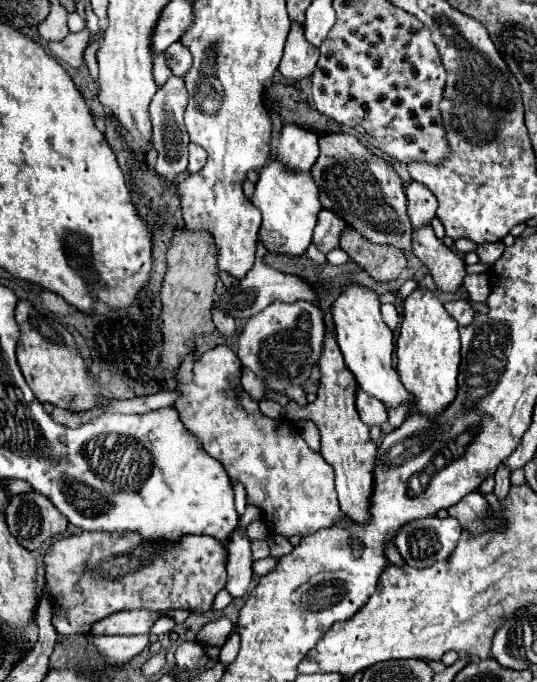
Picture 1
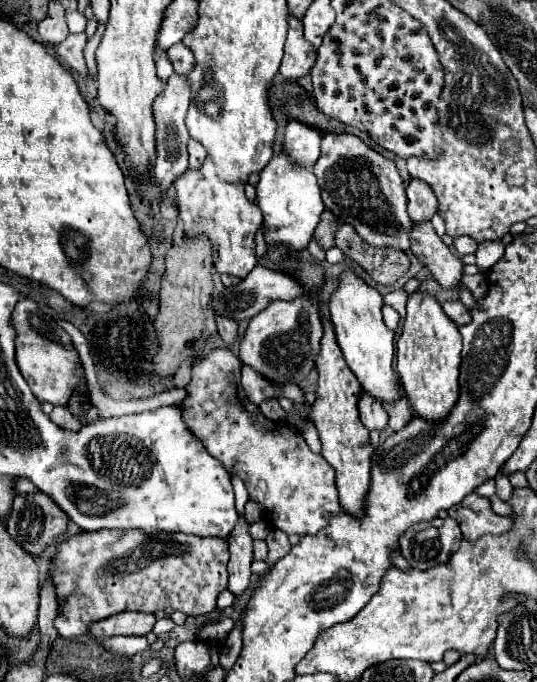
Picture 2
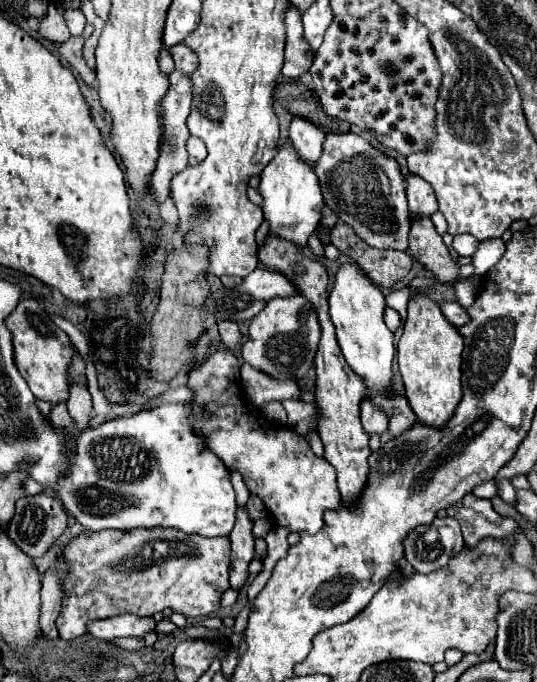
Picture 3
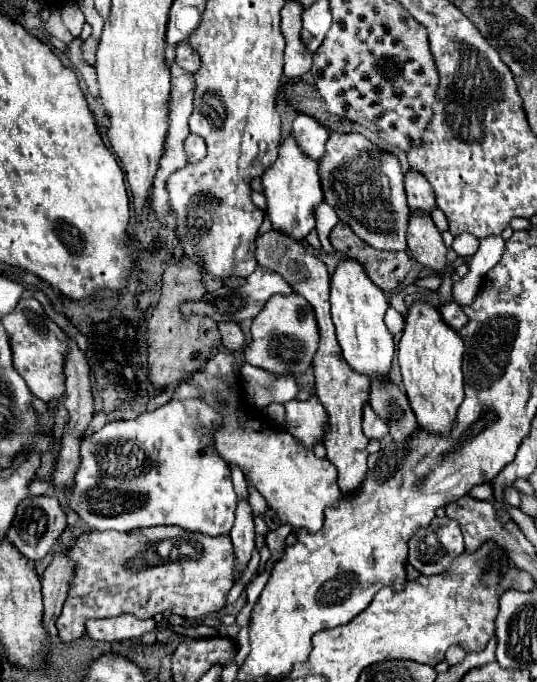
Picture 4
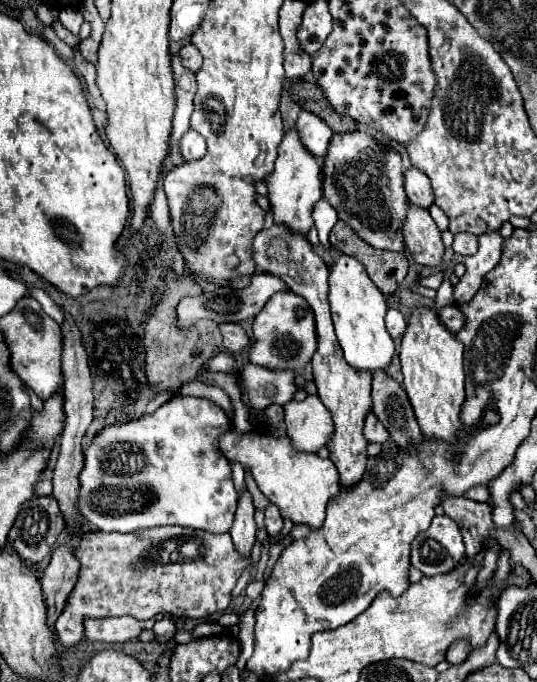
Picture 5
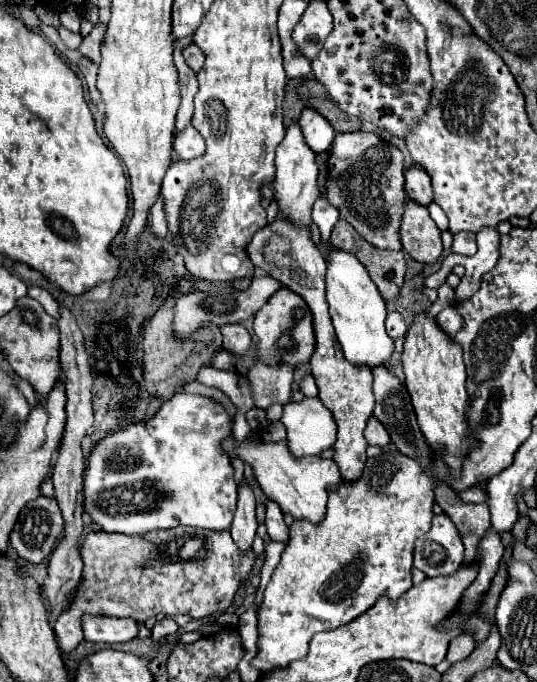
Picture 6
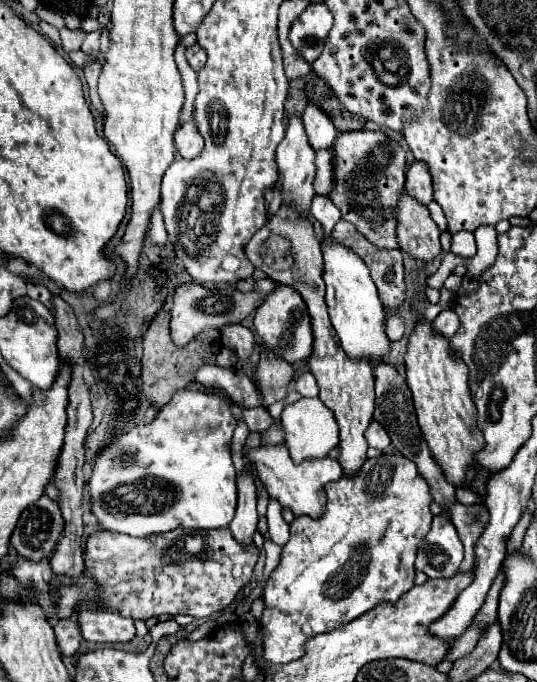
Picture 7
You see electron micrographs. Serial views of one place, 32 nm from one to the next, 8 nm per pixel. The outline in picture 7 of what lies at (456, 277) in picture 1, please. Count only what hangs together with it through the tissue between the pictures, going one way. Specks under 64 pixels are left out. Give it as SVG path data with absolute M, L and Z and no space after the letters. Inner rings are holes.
M402 192L396 204L396 222L400 250L424 262L440 254L440 230L436 222L430 218L428 208L412 200L408 192Z

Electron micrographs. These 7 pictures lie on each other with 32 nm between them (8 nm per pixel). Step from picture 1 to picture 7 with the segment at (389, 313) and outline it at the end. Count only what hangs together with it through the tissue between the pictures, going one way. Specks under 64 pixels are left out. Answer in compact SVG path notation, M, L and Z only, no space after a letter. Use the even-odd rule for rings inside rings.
M398 314L390 316L388 318L388 324L386 324L386 334L388 338L394 342L394 340L400 340L404 336L404 324L402 324L402 318Z

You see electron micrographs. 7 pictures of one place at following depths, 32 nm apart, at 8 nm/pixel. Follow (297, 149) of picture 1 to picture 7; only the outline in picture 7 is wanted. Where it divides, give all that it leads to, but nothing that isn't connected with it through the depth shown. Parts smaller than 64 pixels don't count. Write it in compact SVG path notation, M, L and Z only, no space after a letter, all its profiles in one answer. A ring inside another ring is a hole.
M308 104L308 108L302 114L302 122L308 132L308 140L314 150L330 148L336 140L336 126L332 124L332 118L326 112L320 112L316 104Z

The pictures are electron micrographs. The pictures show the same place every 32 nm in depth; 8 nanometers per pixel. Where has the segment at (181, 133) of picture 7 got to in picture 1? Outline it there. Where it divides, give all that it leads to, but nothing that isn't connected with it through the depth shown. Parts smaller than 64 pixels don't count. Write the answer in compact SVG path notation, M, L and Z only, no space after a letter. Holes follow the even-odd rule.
M190 142L188 148L190 148L188 172L198 172L204 166L204 162L206 162L206 152L204 152L204 148L200 148L198 144L192 144L192 142Z

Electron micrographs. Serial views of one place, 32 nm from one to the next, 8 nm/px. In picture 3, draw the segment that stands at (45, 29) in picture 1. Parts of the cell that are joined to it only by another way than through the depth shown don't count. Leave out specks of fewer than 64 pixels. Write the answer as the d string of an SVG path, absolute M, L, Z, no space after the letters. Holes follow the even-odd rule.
M50 4L48 8L48 14L46 18L40 22L40 34L52 42L64 42L68 40L70 32L64 24L64 18L62 18L62 6L58 4Z

